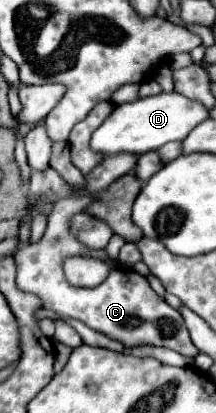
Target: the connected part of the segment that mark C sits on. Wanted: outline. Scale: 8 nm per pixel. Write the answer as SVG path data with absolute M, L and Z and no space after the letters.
M73 193L59 203L53 205L53 211L49 215L47 229L43 237L37 243L27 245L21 249L17 259L17 285L23 291L35 293L43 299L45 309L51 309L63 317L73 317L83 321L87 327L107 335L113 341L119 341L125 347L137 347L137 345L161 345L169 347L181 355L195 357L199 349L191 343L191 337L187 333L187 327L183 325L183 317L177 309L165 303L163 297L159 297L149 281L131 271L113 267L107 275L107 279L97 287L73 287L63 273L63 261L73 255L85 255L102 260L109 259L103 249L95 251L85 247L73 233L71 233L71 219L77 213L83 213L91 205L91 197L83 197L79 193Z

